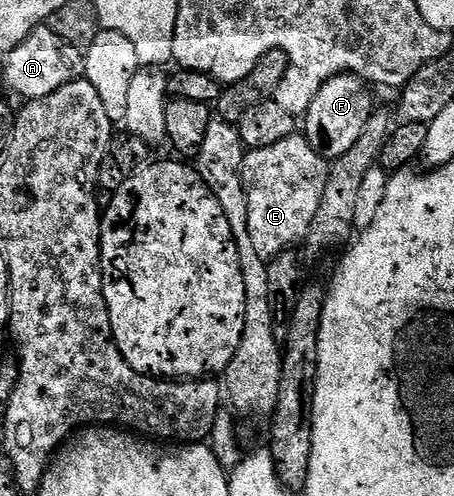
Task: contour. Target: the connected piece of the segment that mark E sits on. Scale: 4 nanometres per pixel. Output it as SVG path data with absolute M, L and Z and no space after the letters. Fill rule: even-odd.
M299 132L267 148L252 150L244 157L241 175L247 210L245 227L260 259L271 260L290 251L294 242L302 243L306 239L325 192L328 169L328 159L320 156ZM297 178L305 178L301 186Z

